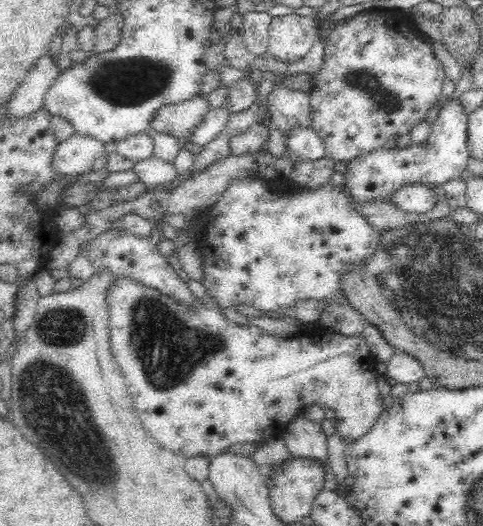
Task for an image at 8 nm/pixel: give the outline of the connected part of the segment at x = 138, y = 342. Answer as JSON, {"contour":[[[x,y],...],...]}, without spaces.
{"contour":[[[122,277],[115,279],[113,284],[108,286],[107,305],[109,305],[109,344],[112,356],[119,367],[119,371],[126,381],[126,386],[133,393],[134,408],[141,417],[141,422],[145,425],[145,430],[156,440],[161,448],[168,448],[181,453],[186,459],[199,456],[210,457],[223,452],[232,444],[237,442],[265,442],[269,439],[281,437],[291,422],[297,415],[302,414],[306,408],[312,404],[320,404],[336,420],[336,431],[344,438],[345,442],[352,443],[377,422],[385,407],[383,405],[383,395],[379,391],[376,372],[373,370],[379,366],[376,357],[369,351],[367,339],[362,335],[345,336],[339,333],[328,332],[324,337],[291,337],[280,338],[270,335],[257,325],[240,325],[227,318],[224,312],[208,300],[202,300],[193,295],[193,304],[184,306],[175,298],[145,285]]]}

